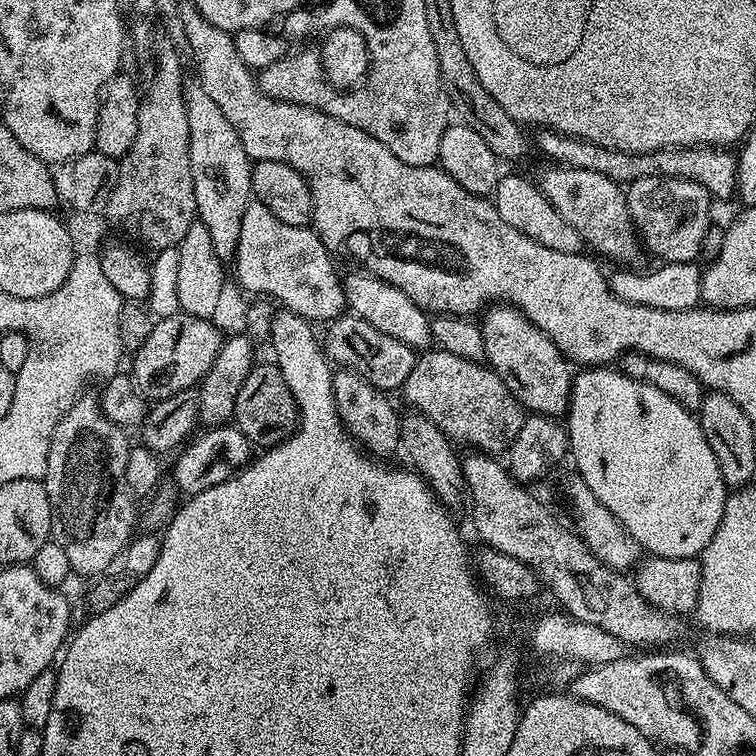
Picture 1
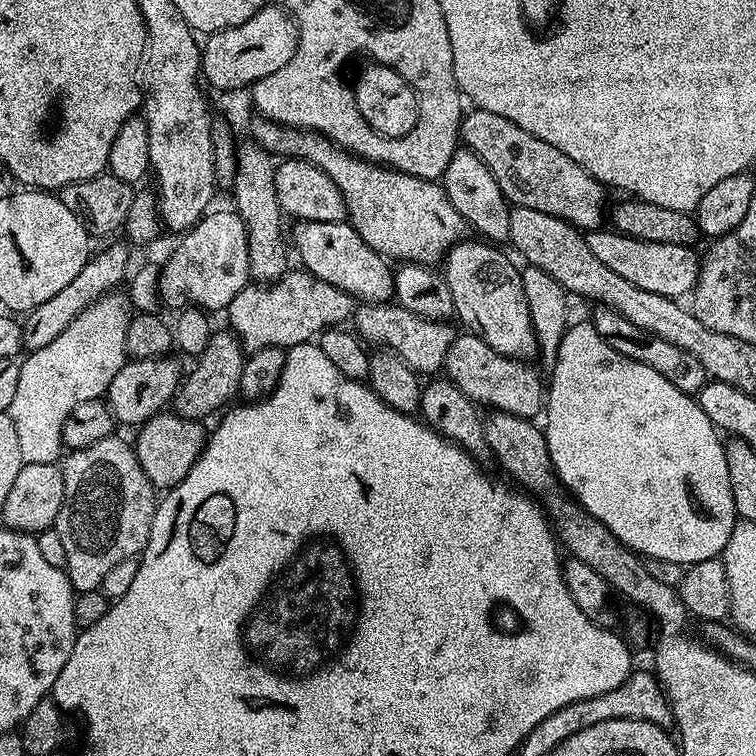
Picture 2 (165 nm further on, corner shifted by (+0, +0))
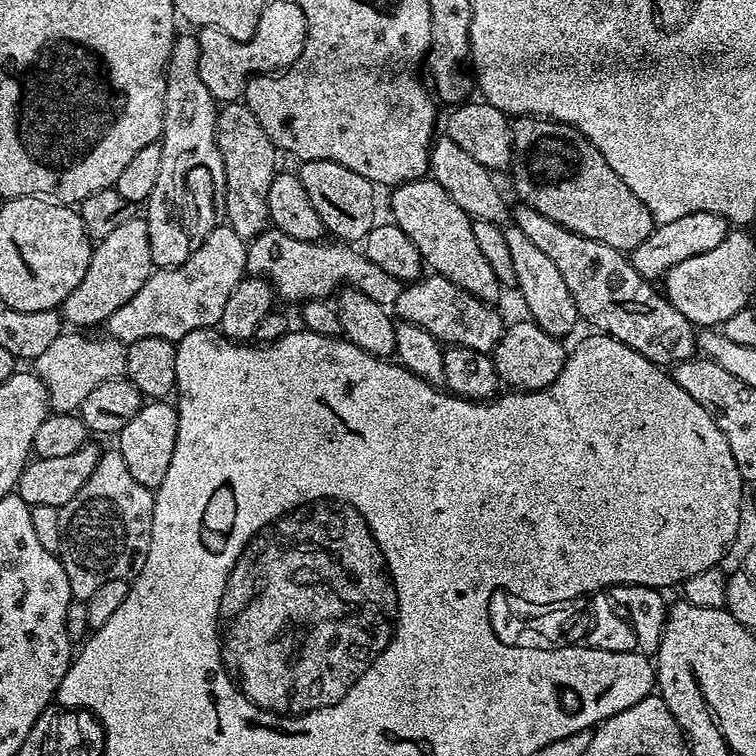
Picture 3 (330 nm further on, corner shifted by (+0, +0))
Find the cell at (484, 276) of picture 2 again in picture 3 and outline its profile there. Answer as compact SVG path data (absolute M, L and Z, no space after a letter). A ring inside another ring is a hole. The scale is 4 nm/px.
M431 178L395 185L392 192L392 216L394 223L401 228L421 254L423 263L435 275L446 278L471 296L485 302L496 302L502 293L502 285L494 278L494 270L490 270L490 262L486 262L482 250L478 250L478 242L474 242L474 226L472 217L438 186Z

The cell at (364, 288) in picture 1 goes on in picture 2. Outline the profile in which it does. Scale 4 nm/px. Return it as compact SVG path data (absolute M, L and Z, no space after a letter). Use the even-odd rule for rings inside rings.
M347 219L335 220L334 222L297 220L291 226L293 228L290 240L292 244L296 243L296 252L300 255L301 262L304 263L301 264L303 271L317 276L322 282L330 282L330 286L334 286L350 294L357 301L366 304L382 304L393 299L395 290L393 265L385 257L379 256L373 248L366 246L366 242L362 242L358 230L354 230L354 226Z

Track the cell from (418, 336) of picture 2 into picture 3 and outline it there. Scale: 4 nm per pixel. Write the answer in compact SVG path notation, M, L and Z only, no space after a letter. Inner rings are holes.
M435 274L405 283L398 294L394 312L403 323L422 326L422 330L429 332L441 345L466 346L470 350L486 353L495 349L506 327L506 320L500 317L496 306L471 296L462 290L462 286Z

